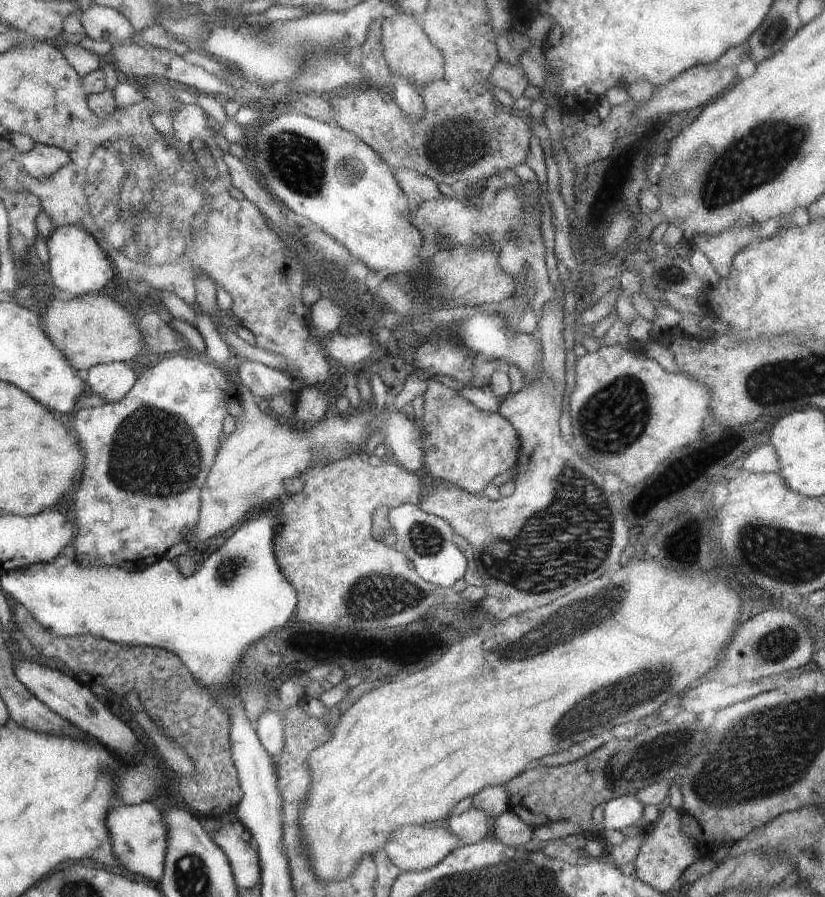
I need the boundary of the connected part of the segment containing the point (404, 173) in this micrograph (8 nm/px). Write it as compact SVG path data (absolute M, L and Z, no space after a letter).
M396 169L395 179L407 196L410 212L415 212L419 202L438 200L443 197L435 180L412 169Z

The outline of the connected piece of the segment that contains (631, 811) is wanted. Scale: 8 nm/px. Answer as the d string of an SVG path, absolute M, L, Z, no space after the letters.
M635 795L621 796L604 804L604 818L600 826L608 830L619 830L641 822L643 804Z

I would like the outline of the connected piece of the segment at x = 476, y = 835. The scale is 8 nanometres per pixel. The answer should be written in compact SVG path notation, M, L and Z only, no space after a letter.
M471 808L448 820L448 830L459 838L460 846L473 845L488 838L491 819L478 809Z

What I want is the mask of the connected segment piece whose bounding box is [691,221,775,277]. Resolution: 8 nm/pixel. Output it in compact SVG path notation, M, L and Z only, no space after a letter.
M772 221L758 226L733 227L719 235L694 235L691 239L694 249L704 252L714 270L725 277L732 268L734 255L751 244L768 239L775 229Z

